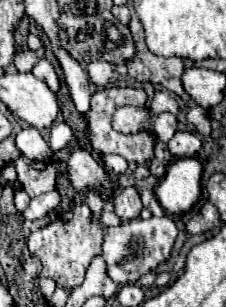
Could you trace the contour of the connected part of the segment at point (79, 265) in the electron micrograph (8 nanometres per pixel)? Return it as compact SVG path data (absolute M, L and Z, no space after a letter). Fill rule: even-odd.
M74 205L70 211L62 213L56 221L48 223L40 231L34 231L28 237L28 249L42 261L42 277L52 277L60 287L72 289L84 281L84 271L88 269L90 261L102 253L104 241L104 227L120 225L120 219L112 211L102 211L100 221L92 221L92 213L88 205Z

